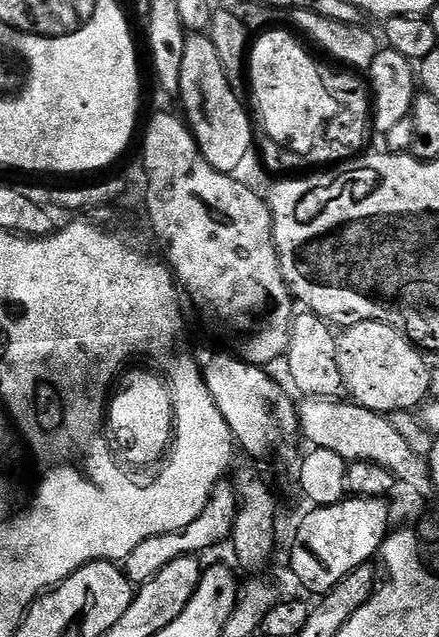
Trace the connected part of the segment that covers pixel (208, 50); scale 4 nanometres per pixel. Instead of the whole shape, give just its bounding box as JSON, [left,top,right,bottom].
[178,35,256,173]

